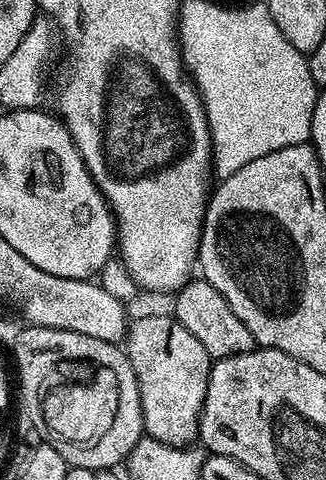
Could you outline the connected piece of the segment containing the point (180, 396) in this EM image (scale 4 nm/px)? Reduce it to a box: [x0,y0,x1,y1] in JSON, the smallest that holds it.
[125,315,213,448]

